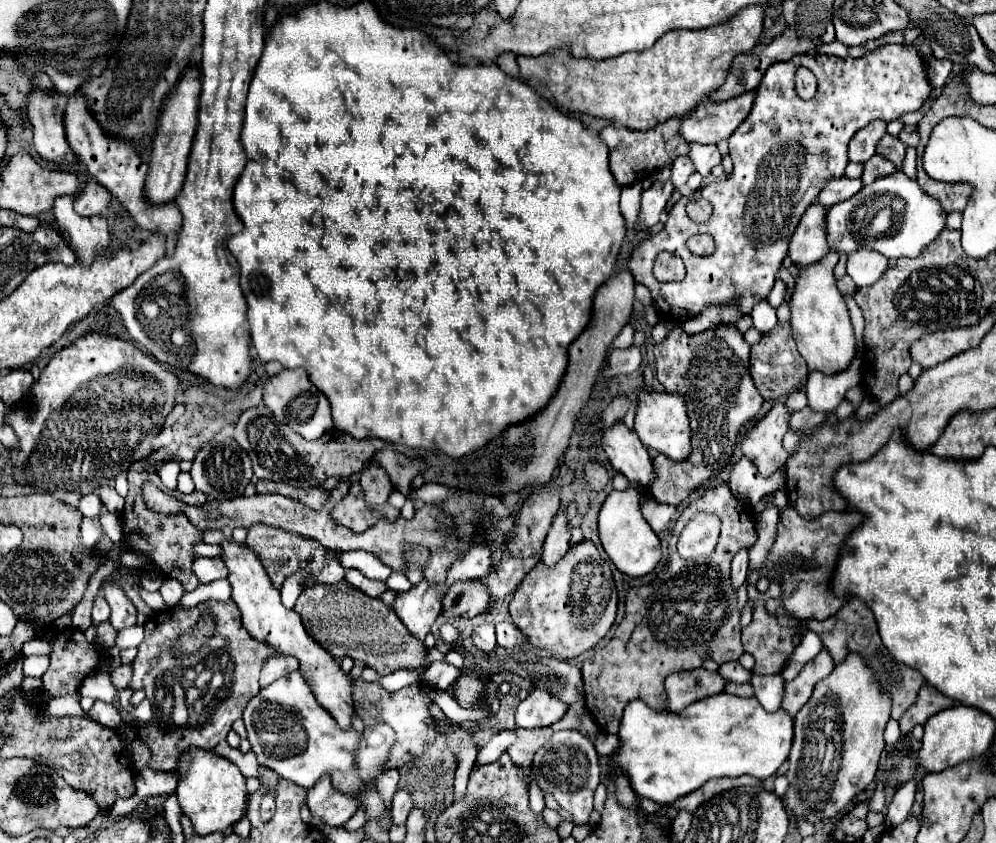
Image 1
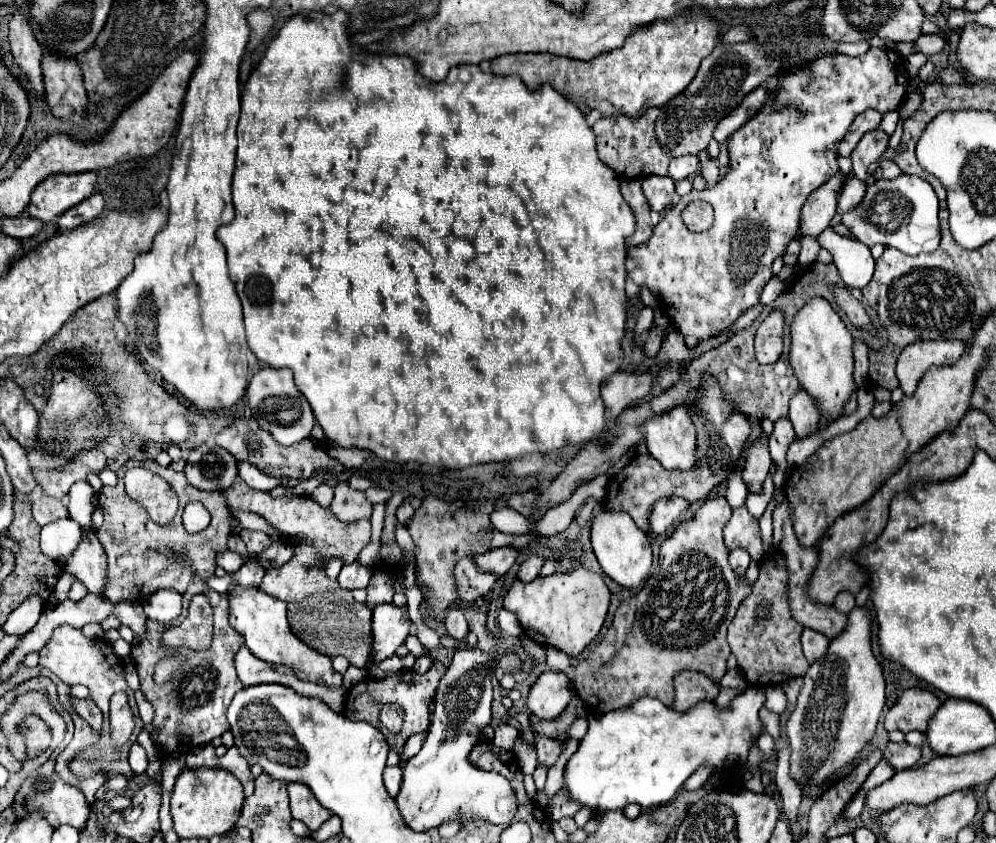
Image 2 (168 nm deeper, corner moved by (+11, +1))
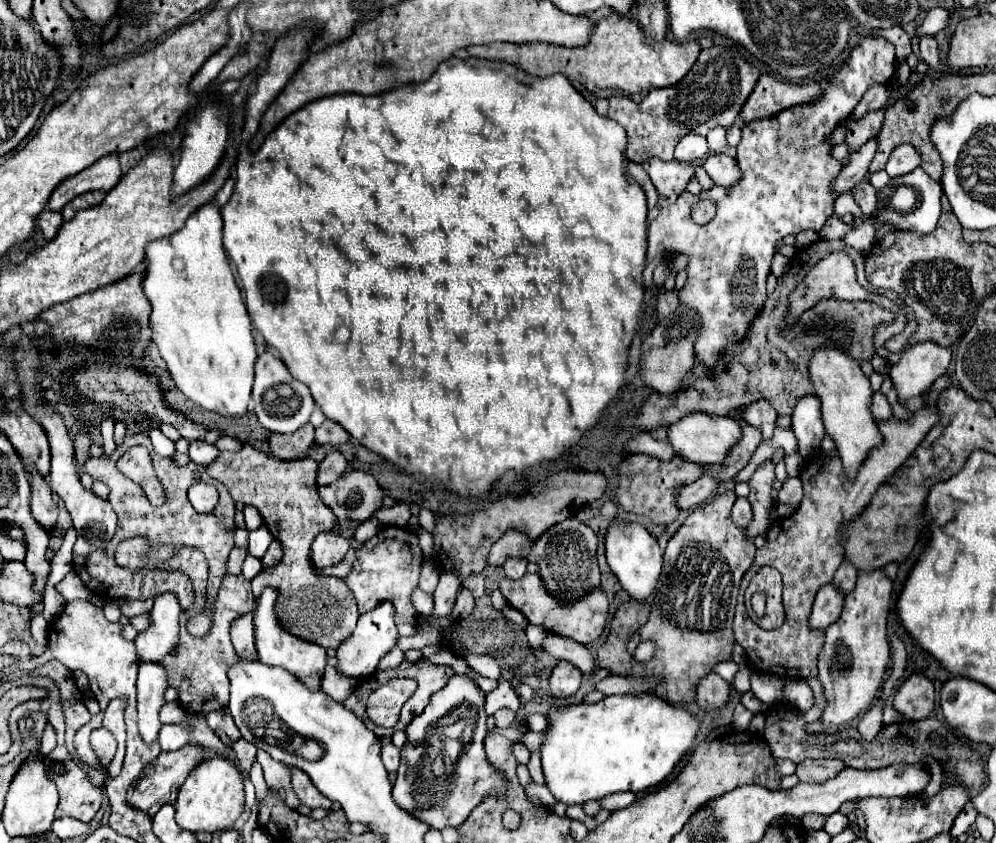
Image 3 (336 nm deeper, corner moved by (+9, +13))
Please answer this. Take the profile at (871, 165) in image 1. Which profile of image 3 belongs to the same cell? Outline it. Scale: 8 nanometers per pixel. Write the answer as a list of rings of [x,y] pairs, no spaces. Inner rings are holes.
[[[901,144],[899,148],[895,148],[895,152],[891,152],[885,170],[891,178],[895,178],[895,176],[905,176],[917,166],[921,166],[921,154],[911,144]]]

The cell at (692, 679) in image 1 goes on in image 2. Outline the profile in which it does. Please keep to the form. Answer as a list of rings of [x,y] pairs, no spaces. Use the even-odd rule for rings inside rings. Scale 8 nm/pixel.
[[[683,670],[675,674],[673,686],[675,686],[673,708],[677,712],[689,710],[699,700],[715,700],[715,696],[719,694],[719,682],[695,670]]]

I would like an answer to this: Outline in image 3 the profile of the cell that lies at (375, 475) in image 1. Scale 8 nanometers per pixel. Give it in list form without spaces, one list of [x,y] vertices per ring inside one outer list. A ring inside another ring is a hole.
[[[347,470],[335,482],[319,486],[319,496],[333,510],[341,530],[359,526],[383,506],[383,490],[377,480],[361,470]]]

